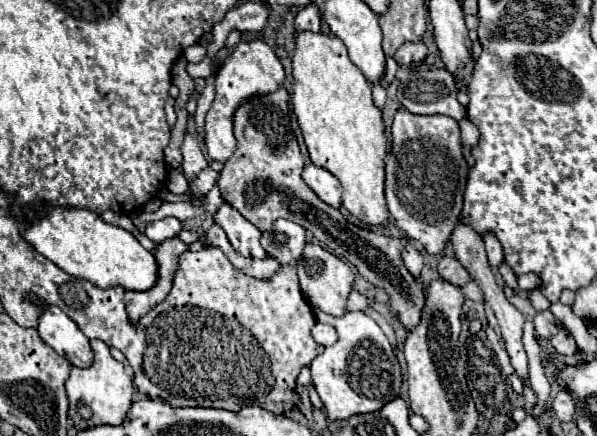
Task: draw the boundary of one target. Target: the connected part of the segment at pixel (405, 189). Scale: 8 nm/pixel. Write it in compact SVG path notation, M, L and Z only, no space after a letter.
M399 109L393 119L393 147L387 157L385 171L387 171L385 179L387 207L395 225L403 229L409 239L419 241L427 253L431 255L443 253L463 209L463 189L467 175L467 161L461 153L457 121L445 115L411 115L405 109Z

